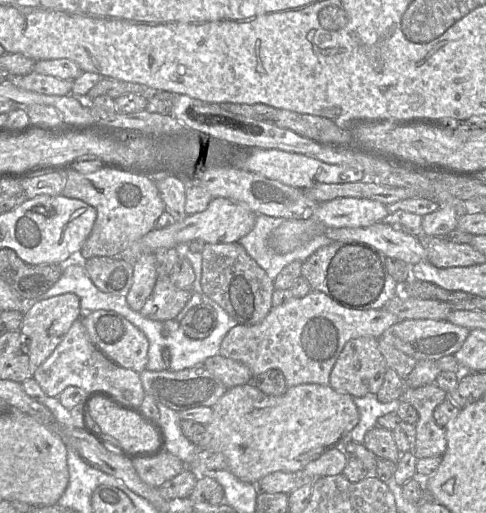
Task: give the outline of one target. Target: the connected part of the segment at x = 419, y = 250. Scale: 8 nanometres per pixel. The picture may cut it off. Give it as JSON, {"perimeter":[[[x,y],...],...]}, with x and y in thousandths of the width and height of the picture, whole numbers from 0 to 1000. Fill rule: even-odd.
{"perimeter":[[[788,433],[739,444],[675,444],[667,458],[683,470],[753,476],[794,501],[829,507],[844,519],[877,507],[864,462],[815,448]]]}

